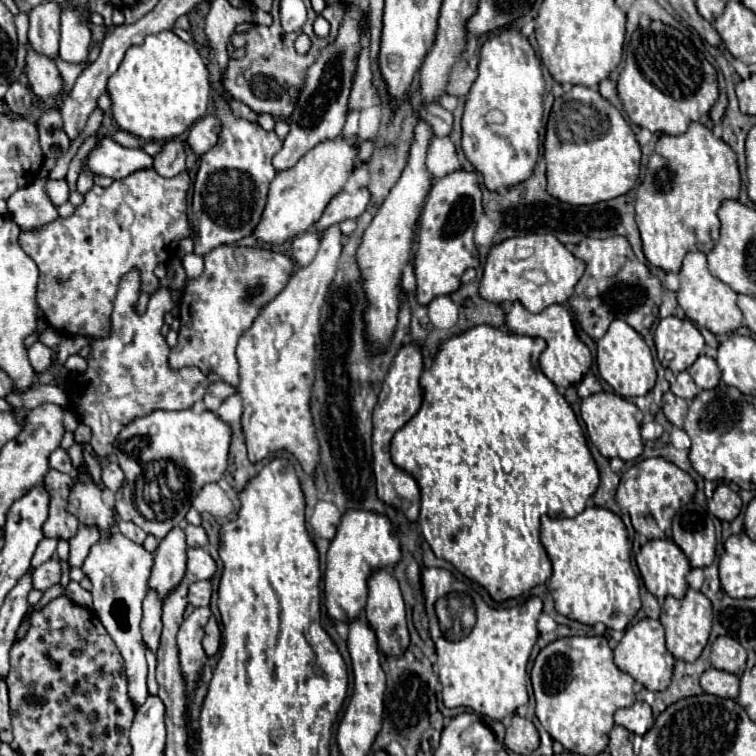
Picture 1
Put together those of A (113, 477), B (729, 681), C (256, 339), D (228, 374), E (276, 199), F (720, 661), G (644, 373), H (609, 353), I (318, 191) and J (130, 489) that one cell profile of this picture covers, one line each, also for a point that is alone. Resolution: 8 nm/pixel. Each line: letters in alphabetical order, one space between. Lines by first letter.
A
B
C
D
E I
F
G H
J

